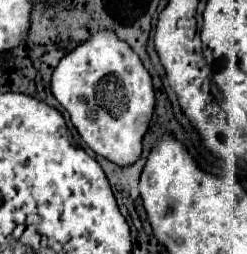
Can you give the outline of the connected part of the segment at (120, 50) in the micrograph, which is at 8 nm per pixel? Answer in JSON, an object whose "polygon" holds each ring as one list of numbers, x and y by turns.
{"polygon":[[97,30,91,38,67,54,53,72,51,92,69,112,85,144,109,162,133,166,143,152,143,136,153,116,153,82,131,46,111,30]]}

